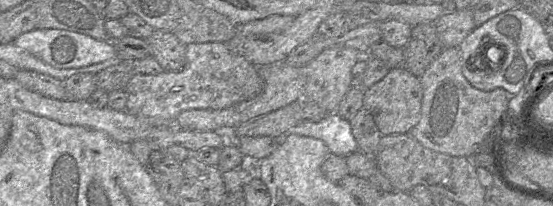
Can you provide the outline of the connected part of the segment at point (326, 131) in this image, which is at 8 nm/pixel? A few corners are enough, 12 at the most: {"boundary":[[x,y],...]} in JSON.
{"boundary":[[328,114],[298,123],[286,135],[323,141],[330,154],[358,151],[350,122]]}

